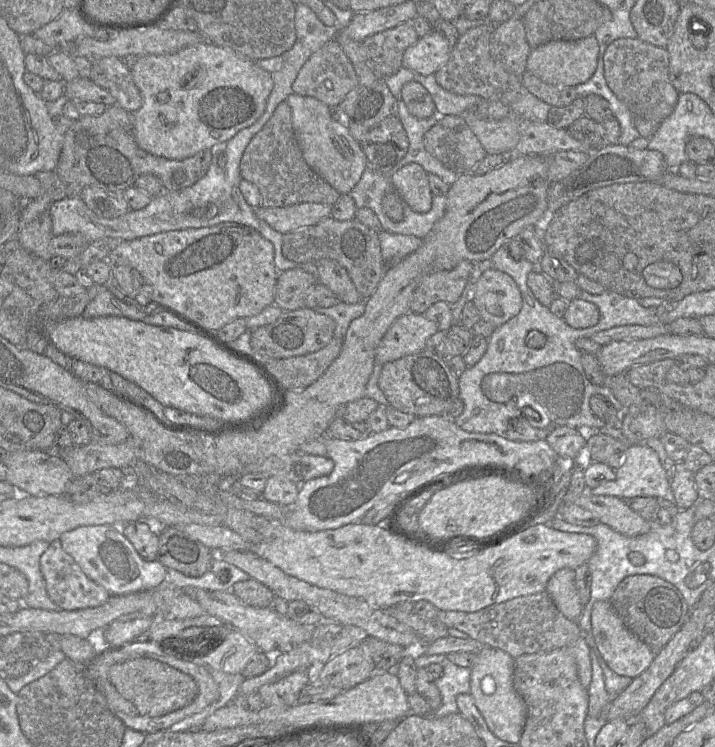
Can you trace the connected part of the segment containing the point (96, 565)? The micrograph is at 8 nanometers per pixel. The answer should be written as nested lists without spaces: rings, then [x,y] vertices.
[[[119,525],[81,526],[63,533],[63,549],[82,571],[111,595],[124,595],[156,588],[166,582],[167,569],[157,559],[145,560],[124,536]]]

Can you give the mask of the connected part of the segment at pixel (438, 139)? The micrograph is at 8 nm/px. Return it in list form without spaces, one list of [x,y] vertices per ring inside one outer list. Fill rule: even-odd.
[[[442,115],[423,137],[425,150],[446,168],[471,172],[487,155],[462,116]]]

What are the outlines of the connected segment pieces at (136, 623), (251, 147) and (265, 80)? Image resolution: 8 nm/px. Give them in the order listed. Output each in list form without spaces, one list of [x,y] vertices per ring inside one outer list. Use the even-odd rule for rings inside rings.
[[[141,613],[121,616],[106,629],[106,639],[113,648],[120,648],[146,634],[154,625],[155,618]]]
[[[286,100],[278,104],[270,119],[249,142],[241,158],[240,175],[243,180],[258,187],[263,207],[304,202],[334,205],[341,196],[303,158],[292,126],[291,108]]]
[[[208,40],[186,47],[174,54],[143,55],[131,69],[133,80],[142,96],[142,106],[133,113],[134,135],[138,146],[155,156],[171,160],[183,160],[194,156],[201,150],[211,149],[219,143],[226,143],[240,130],[250,127],[264,113],[268,97],[273,89],[274,82],[271,74],[262,69],[257,63],[231,48],[215,45]]]

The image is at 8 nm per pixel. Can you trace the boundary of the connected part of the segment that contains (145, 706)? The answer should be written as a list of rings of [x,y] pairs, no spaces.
[[[129,658],[111,666],[109,679],[117,691],[127,700],[131,701],[140,715],[157,717],[189,705],[198,694],[195,680],[168,664],[150,658]]]

